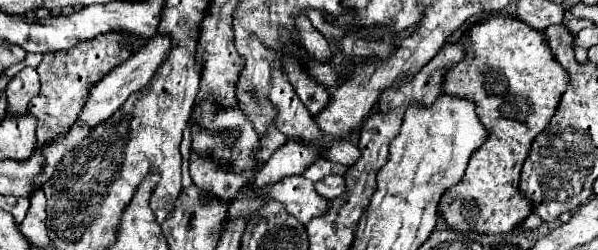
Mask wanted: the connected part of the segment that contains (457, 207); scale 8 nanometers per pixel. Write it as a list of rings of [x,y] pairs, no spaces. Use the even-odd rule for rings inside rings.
[[[491,16],[475,24],[461,40],[467,42],[465,56],[455,68],[447,70],[443,94],[475,102],[477,116],[489,136],[485,144],[471,154],[461,182],[443,194],[439,214],[459,232],[503,234],[531,214],[529,202],[525,202],[519,192],[521,166],[533,138],[545,130],[549,118],[555,114],[569,76],[555,60],[545,36],[517,18]]]

